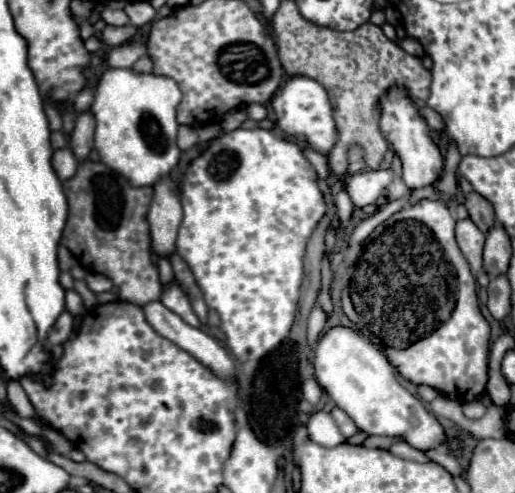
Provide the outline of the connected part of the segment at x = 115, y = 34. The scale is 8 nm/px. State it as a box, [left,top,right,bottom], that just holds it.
[101,24,135,46]

